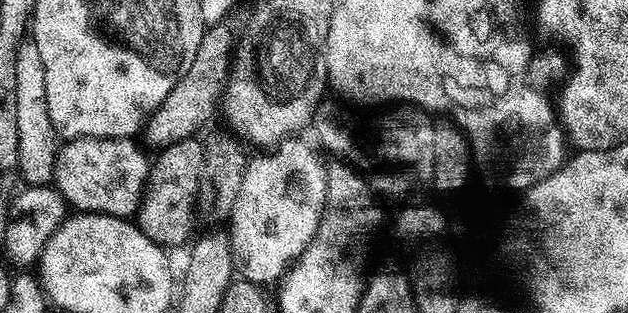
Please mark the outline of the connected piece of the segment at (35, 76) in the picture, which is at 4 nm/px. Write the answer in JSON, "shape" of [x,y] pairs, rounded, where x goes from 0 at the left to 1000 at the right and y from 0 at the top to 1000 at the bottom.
{"shape":[[[43,121],[32,147],[32,173],[25,185],[25,403],[29,406],[29,521],[35,537],[40,585],[48,594],[73,594],[84,578],[86,521],[96,470],[94,438],[83,403],[83,377],[76,371],[73,288],[70,281],[70,198],[64,198],[64,160],[57,160],[53,125]]]}

